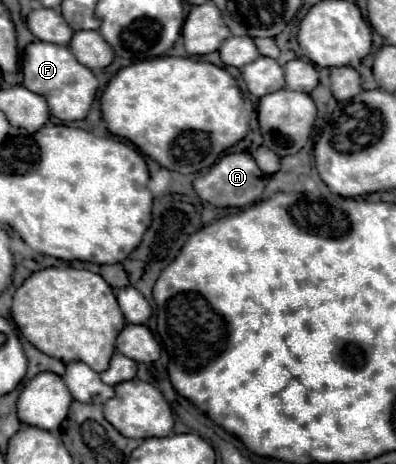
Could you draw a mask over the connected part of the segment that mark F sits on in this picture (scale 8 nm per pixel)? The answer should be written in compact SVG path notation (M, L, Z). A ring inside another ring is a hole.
M31 42L23 54L23 86L47 100L53 116L63 122L83 120L93 104L97 92L97 78L89 68L83 68L69 50L69 46L57 46L47 42Z

